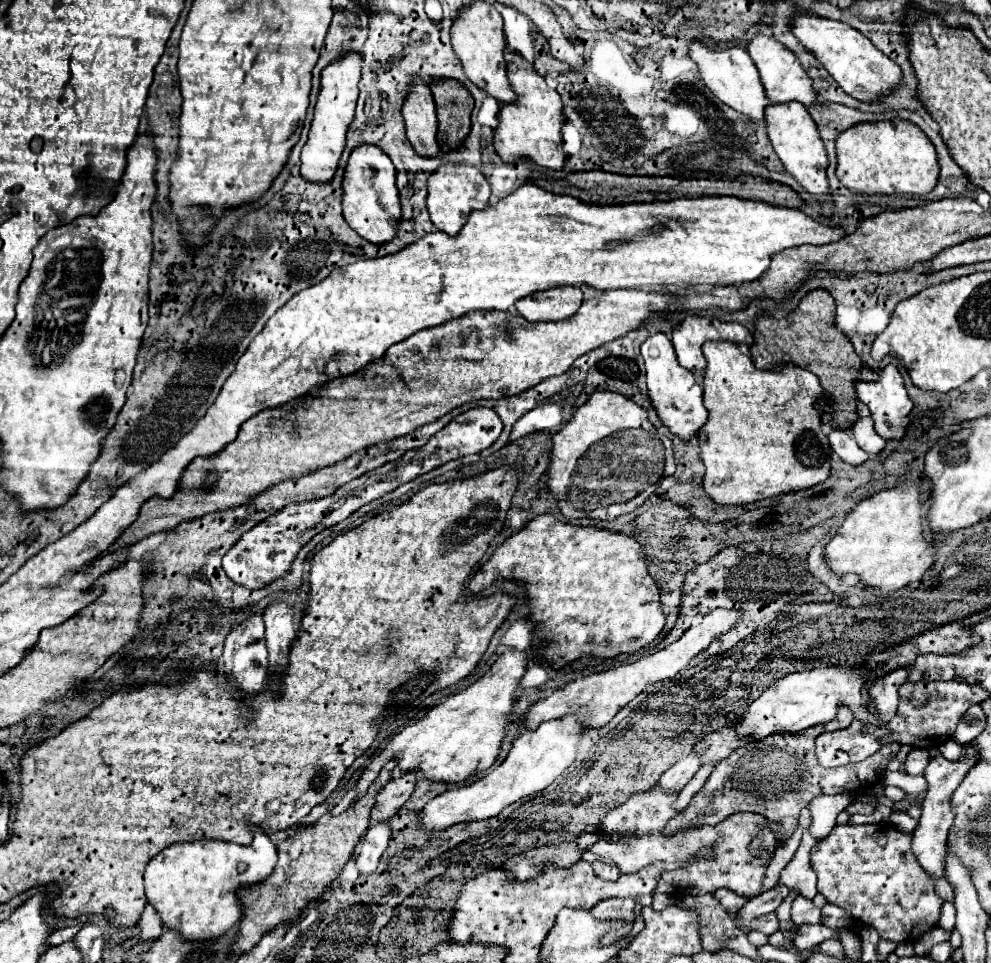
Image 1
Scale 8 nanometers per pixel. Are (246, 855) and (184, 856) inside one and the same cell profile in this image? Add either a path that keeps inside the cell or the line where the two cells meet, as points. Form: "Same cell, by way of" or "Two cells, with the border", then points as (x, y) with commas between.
Same cell, by way of (232, 862), (199, 868)

